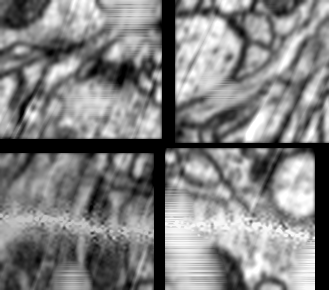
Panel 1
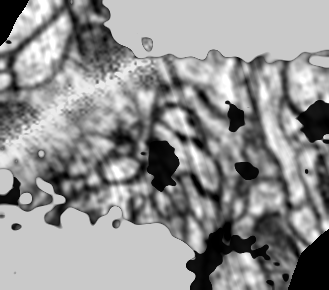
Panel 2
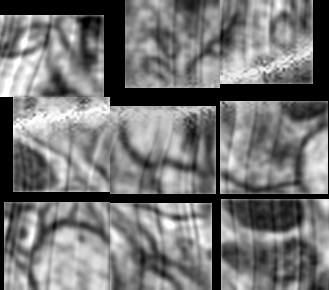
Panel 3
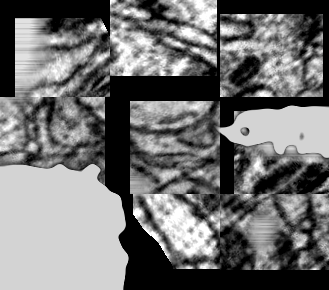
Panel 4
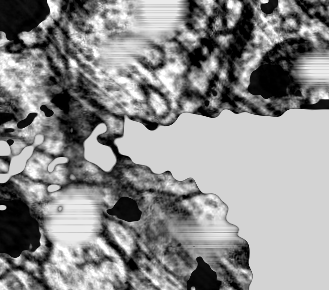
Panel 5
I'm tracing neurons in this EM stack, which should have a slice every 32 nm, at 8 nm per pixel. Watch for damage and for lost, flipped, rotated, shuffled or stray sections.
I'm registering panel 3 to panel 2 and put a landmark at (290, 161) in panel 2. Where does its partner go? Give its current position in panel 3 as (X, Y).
(80, 166)

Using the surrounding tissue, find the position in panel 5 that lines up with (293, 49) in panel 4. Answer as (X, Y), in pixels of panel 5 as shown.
(104, 0)

